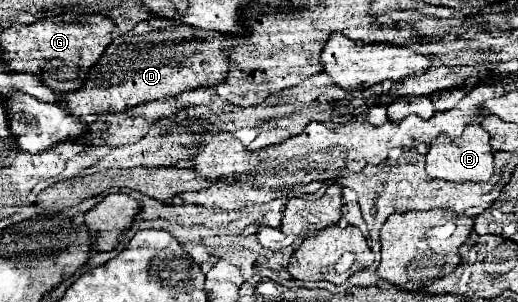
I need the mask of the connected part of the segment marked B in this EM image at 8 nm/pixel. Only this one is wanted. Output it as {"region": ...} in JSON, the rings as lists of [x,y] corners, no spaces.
{"region":[[[473,123],[467,125],[463,131],[461,139],[449,141],[443,135],[435,139],[435,143],[429,147],[427,153],[427,173],[433,179],[443,179],[443,181],[455,181],[455,183],[467,183],[467,181],[489,181],[493,177],[493,151],[489,145],[489,135],[487,131]]]}

